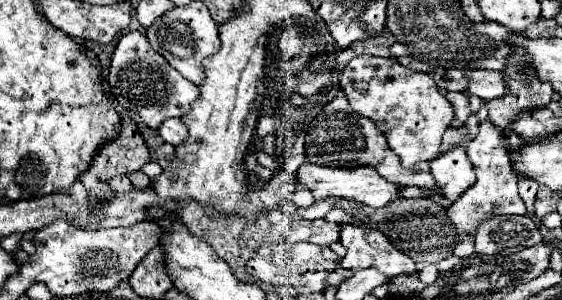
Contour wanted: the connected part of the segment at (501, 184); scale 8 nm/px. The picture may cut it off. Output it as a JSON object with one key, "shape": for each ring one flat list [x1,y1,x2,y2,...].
{"shape":[[483,122,479,124,477,138,467,146,467,156,473,162,477,182,447,208,447,216,451,218,451,224,455,226,457,236,455,236,455,242,449,246,449,252,443,258,453,256,453,246,461,244,461,236,465,234,475,236,483,220,489,220,491,216,497,216,497,214,519,214,519,216,527,214,527,208,517,192,517,178,513,170,509,168,509,154,507,154,507,148,503,146,503,140,505,138,491,122]]}

